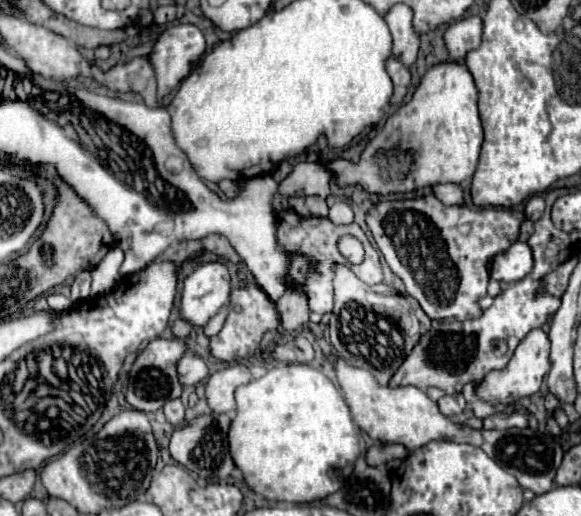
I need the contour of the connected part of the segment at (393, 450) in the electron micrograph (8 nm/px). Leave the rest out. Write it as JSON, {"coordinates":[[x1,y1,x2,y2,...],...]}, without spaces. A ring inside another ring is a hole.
{"coordinates":[[374,443,366,453,366,463,372,467,380,467,394,459,402,461,406,455,408,455,408,451,400,443]]}

